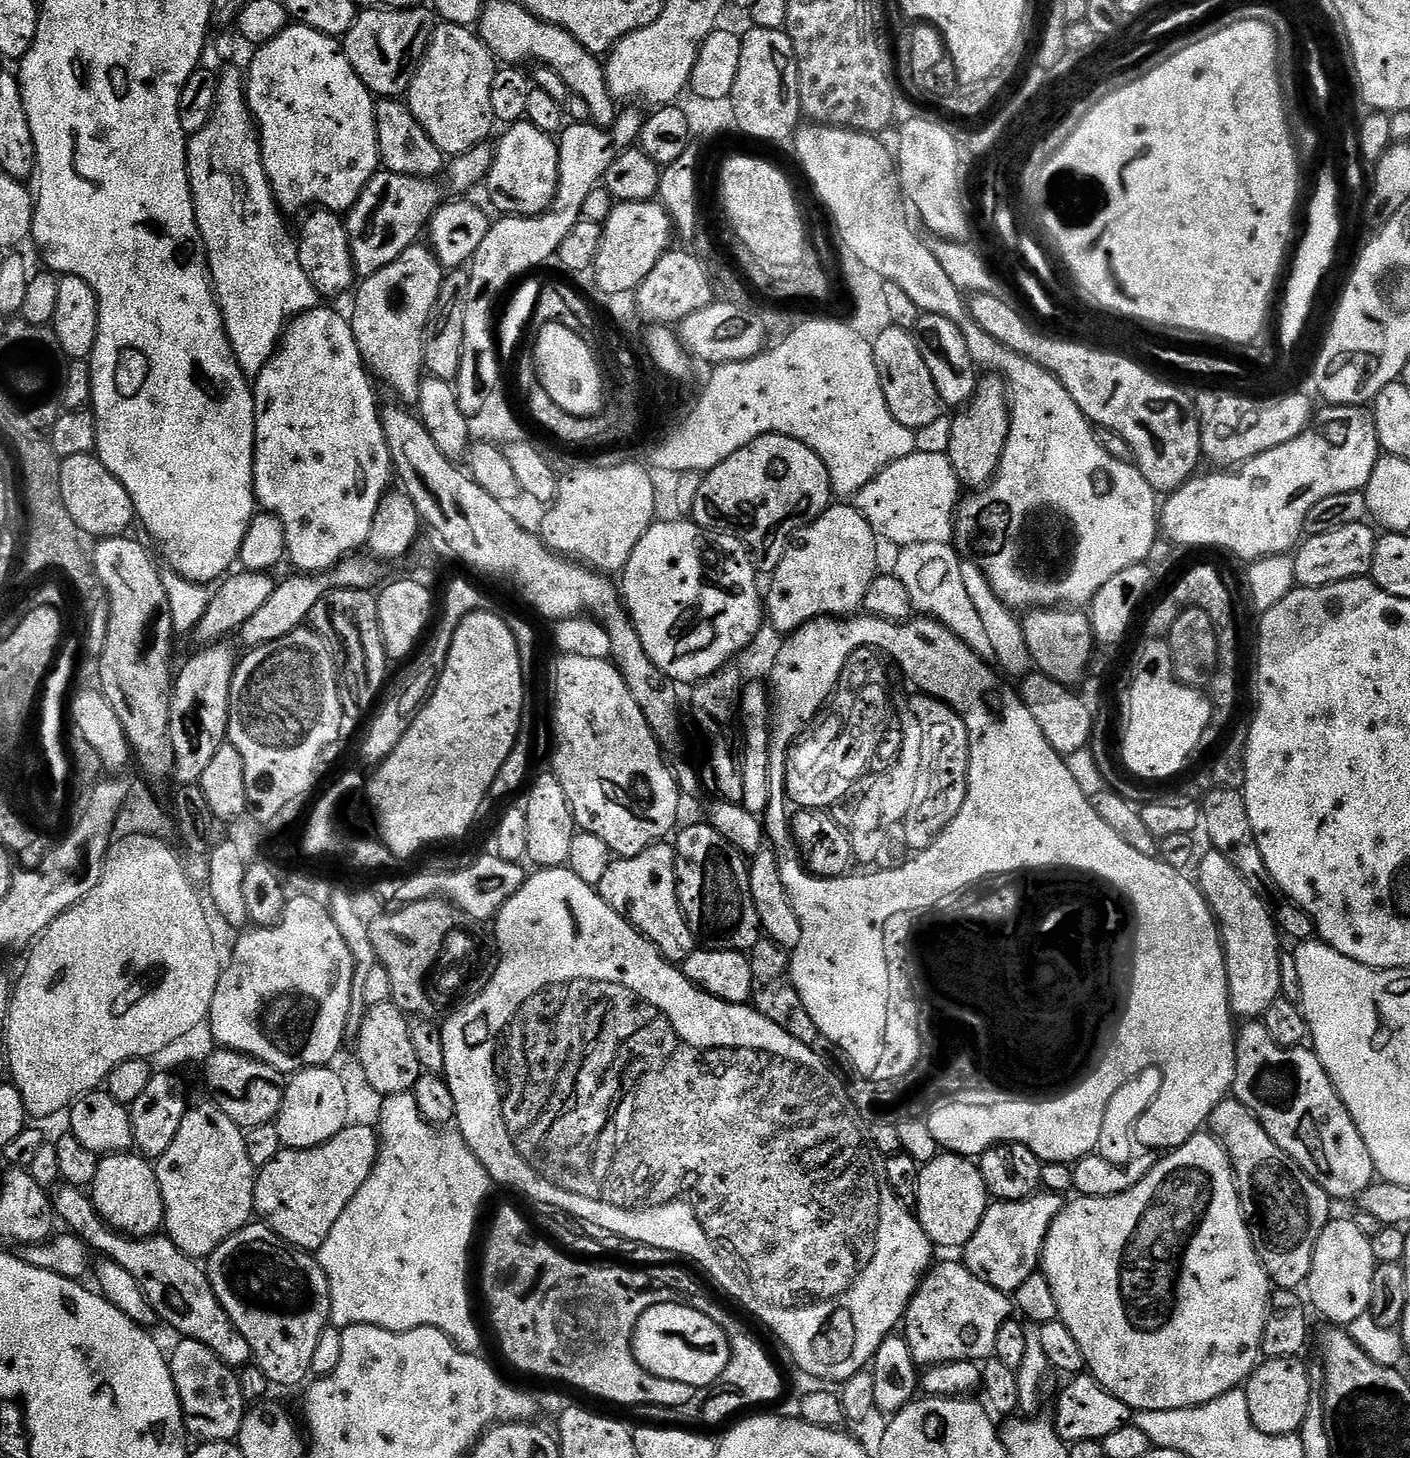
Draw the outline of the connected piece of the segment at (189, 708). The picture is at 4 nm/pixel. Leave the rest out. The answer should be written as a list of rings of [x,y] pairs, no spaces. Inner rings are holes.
[[[217,642],[201,647],[184,664],[184,669],[179,669],[172,686],[172,705],[170,706],[170,742],[176,759],[174,780],[180,786],[196,786],[201,783],[206,766],[213,761],[214,754],[226,743],[228,734],[228,707],[230,706],[230,690],[232,679],[236,673],[238,655],[228,642]]]

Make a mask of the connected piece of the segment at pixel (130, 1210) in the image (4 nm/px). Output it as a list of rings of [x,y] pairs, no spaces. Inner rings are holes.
[[[131,1151],[118,1152],[115,1154],[108,1154],[103,1157],[98,1166],[98,1178],[94,1178],[90,1189],[90,1195],[92,1198],[92,1205],[98,1210],[100,1217],[110,1225],[114,1231],[119,1232],[121,1236],[134,1236],[137,1238],[143,1238],[145,1236],[155,1236],[164,1228],[164,1199],[162,1198],[162,1190],[158,1186],[158,1178],[156,1177],[155,1167],[143,1155],[135,1154],[132,1156]]]

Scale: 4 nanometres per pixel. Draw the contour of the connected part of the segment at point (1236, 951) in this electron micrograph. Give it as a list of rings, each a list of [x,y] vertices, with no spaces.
[[[1208,850],[1198,860],[1195,883],[1205,902],[1212,907],[1216,923],[1220,925],[1220,939],[1224,941],[1224,961],[1228,971],[1228,1002],[1233,1013],[1252,1022],[1263,1017],[1268,1007],[1282,996],[1282,968],[1280,972],[1281,933],[1266,910],[1262,898],[1250,890],[1246,878],[1234,870],[1230,855]]]

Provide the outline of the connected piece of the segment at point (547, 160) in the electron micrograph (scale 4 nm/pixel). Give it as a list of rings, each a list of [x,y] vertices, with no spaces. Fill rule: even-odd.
[[[517,122],[503,129],[504,137],[494,156],[486,189],[492,195],[497,213],[509,216],[541,216],[554,202],[556,184],[560,181],[560,146],[549,133],[538,126]]]

